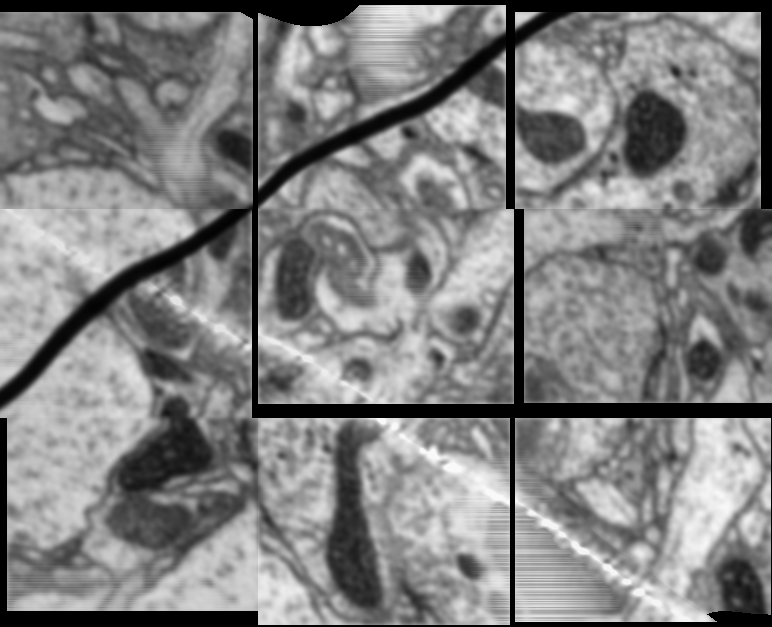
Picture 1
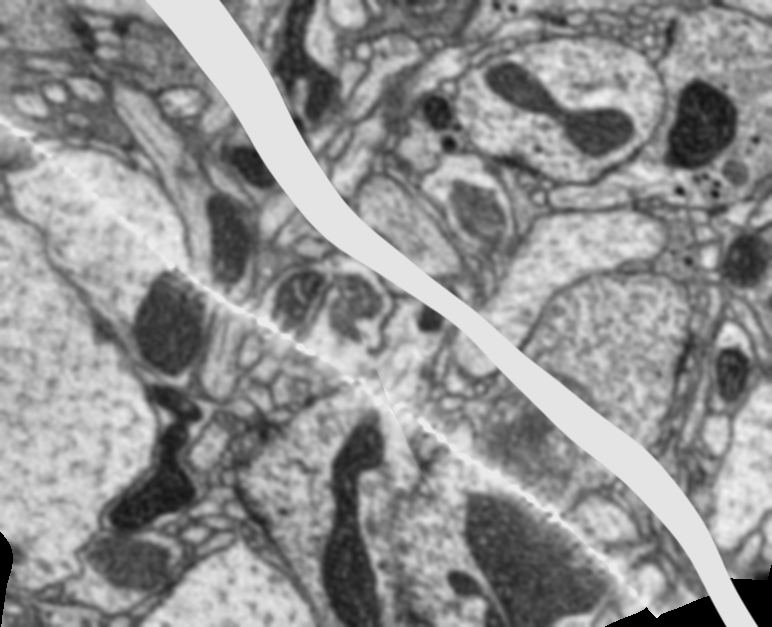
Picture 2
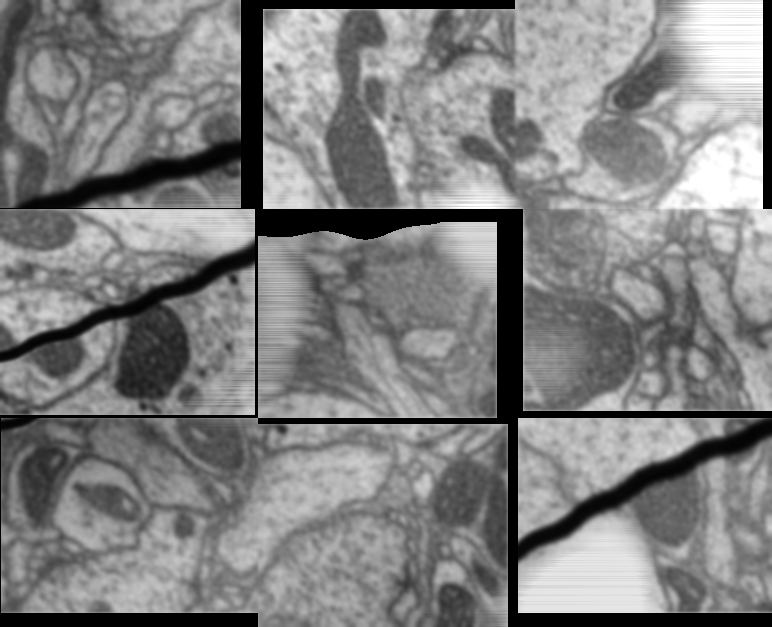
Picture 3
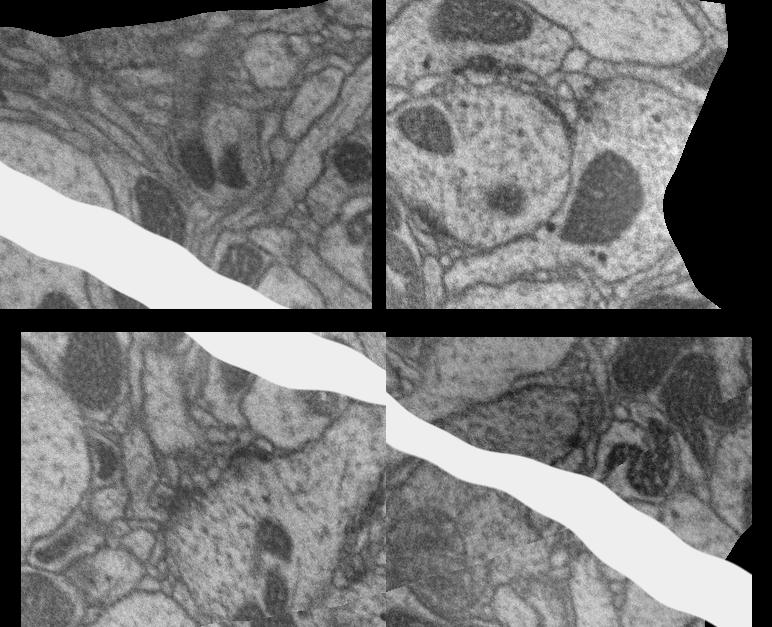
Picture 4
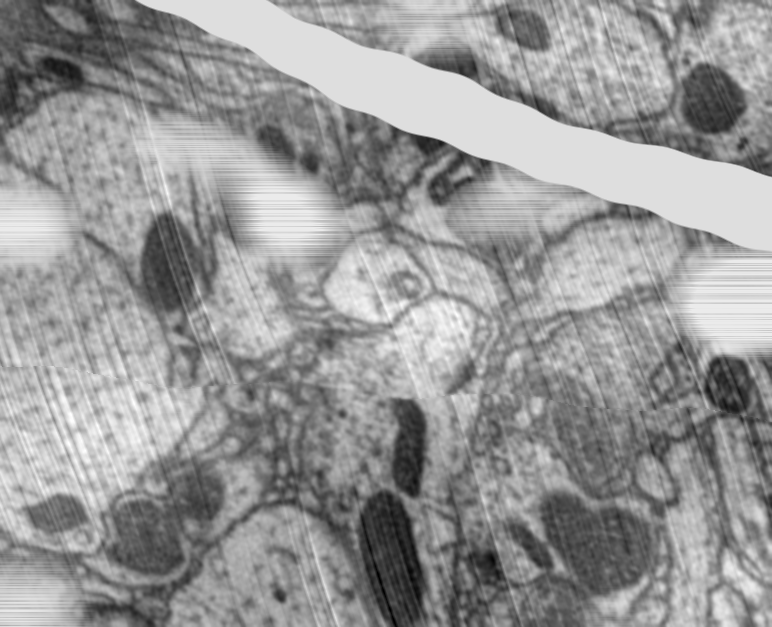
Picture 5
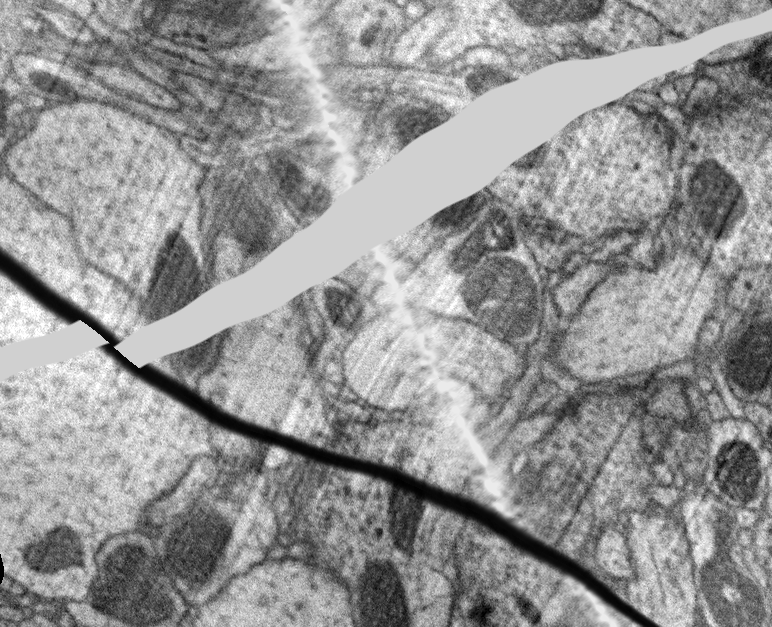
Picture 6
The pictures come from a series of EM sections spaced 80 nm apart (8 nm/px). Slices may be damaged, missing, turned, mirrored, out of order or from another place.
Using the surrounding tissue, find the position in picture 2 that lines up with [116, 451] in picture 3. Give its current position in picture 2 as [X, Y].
[392, 227]

